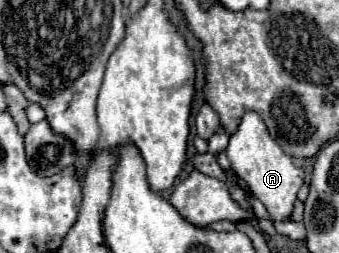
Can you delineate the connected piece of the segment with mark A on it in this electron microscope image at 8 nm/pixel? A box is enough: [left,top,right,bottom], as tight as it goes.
[226,111,304,221]

